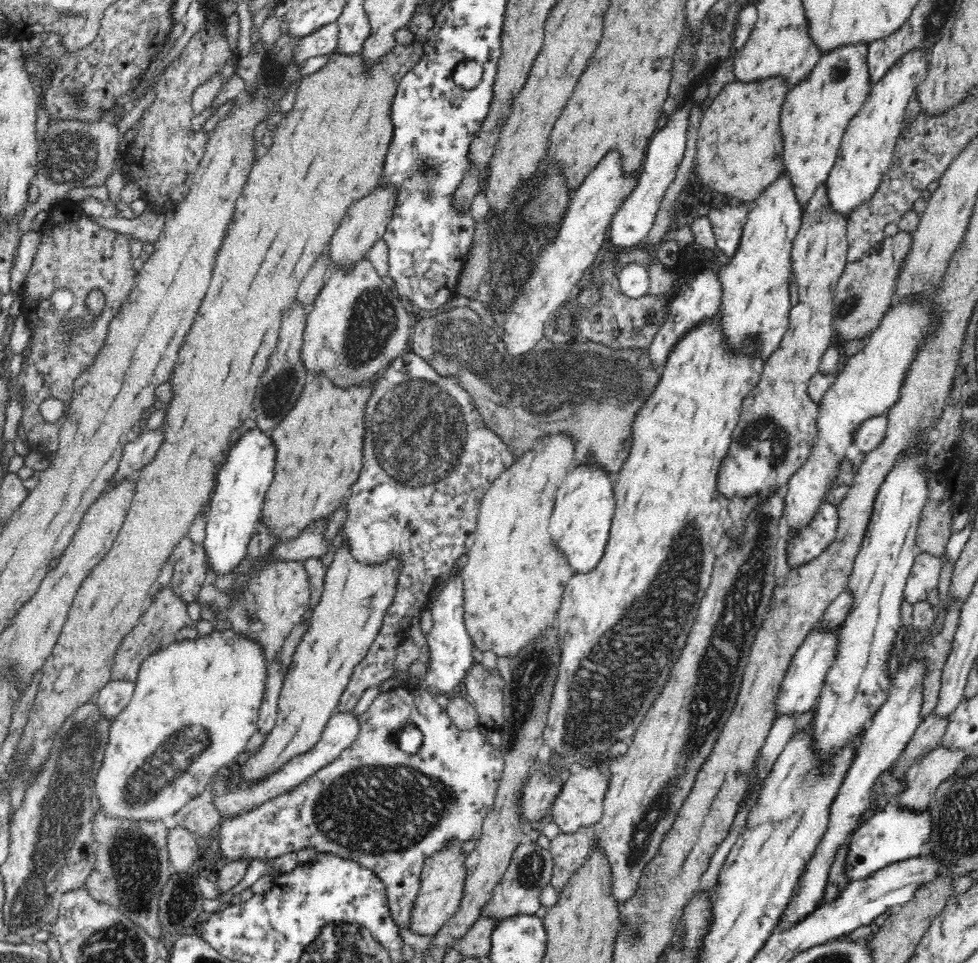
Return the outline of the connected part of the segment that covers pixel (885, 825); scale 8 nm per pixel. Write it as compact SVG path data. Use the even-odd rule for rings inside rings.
M888 802L883 808L876 810L853 834L852 847L854 847L854 852L850 856L852 881L862 879L868 874L891 864L891 862L924 854L927 844L932 838L932 825L931 804L916 810L909 808L909 806Z

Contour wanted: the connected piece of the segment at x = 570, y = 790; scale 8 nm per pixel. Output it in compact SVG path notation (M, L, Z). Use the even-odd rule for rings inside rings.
M594 765L575 770L566 778L565 784L563 784L563 788L551 810L554 822L560 825L563 833L576 832L580 826L596 824L603 817L603 802L609 784L608 776L600 772Z

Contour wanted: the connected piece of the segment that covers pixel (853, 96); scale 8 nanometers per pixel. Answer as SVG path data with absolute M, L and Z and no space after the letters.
M850 45L822 55L812 74L787 92L778 122L782 141L782 167L802 214L819 186L825 184L838 158L848 122L867 101L871 87L867 46Z

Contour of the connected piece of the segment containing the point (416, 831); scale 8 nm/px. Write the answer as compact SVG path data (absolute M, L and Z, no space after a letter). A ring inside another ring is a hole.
M406 684L400 687L380 693L368 707L359 716L360 732L356 740L345 748L326 766L320 766L318 770L314 770L312 774L308 774L304 780L296 782L294 786L288 786L286 790L282 790L280 794L272 796L270 800L263 801L260 805L251 811L243 812L239 816L225 818L219 828L220 850L224 860L238 859L239 857L258 857L259 860L268 858L275 860L277 857L284 856L289 853L297 853L305 848L312 848L316 853L326 854L327 856L336 856L341 860L348 860L371 874L376 876L382 884L380 895L385 899L385 906L388 908L391 918L398 926L409 926L409 911L413 904L413 895L419 888L419 875L421 874L422 866L430 858L434 858L436 854L442 852L450 852L451 850L459 850L462 843L469 840L480 842L482 838L483 822L489 810L494 806L496 795L499 792L501 782L503 780L503 772L505 769L505 758L503 751L496 748L486 735L486 728L481 725L474 728L460 728L450 718L446 708L438 705L432 694L428 693L428 689L424 685ZM402 722L415 722L424 733L424 746L417 755L402 754L397 744L387 742L389 736L394 736L396 728Z

